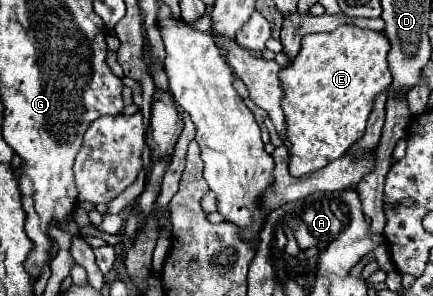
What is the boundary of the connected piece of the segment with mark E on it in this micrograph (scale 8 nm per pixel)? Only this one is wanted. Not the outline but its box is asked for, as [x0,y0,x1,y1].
[279,25,391,177]

